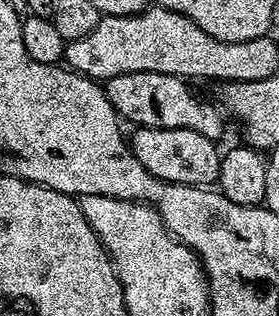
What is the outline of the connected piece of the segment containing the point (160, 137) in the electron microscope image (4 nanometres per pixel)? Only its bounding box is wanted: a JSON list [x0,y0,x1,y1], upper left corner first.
[130,128,220,187]

